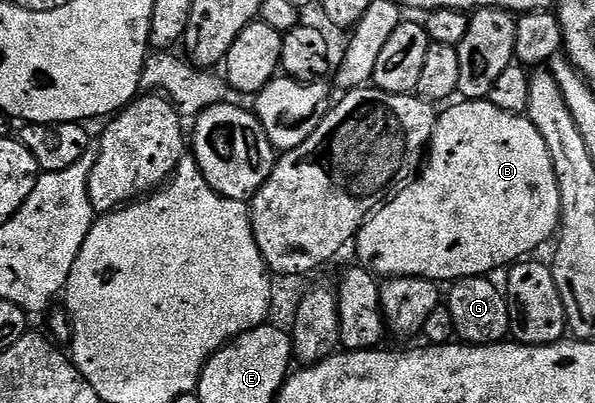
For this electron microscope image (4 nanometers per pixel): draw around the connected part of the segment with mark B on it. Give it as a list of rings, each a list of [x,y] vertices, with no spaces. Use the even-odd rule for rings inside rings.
[[[466,100],[461,104],[463,105],[462,114],[439,113],[438,122],[430,137],[424,165],[417,177],[393,195],[389,202],[379,206],[358,231],[356,235],[356,247],[358,246],[356,262],[363,270],[368,270],[371,274],[381,276],[386,280],[426,278],[429,282],[453,284],[459,282],[461,278],[480,278],[493,275],[493,270],[498,270],[501,266],[509,268],[523,261],[527,256],[533,255],[530,254],[533,250],[540,249],[549,238],[551,241],[557,235],[562,221],[560,188],[558,187],[558,177],[552,168],[552,156],[548,156],[548,144],[544,144],[544,136],[540,136],[540,132],[536,132],[536,128],[530,123],[529,118],[512,112],[504,112],[493,106],[489,100]]]

